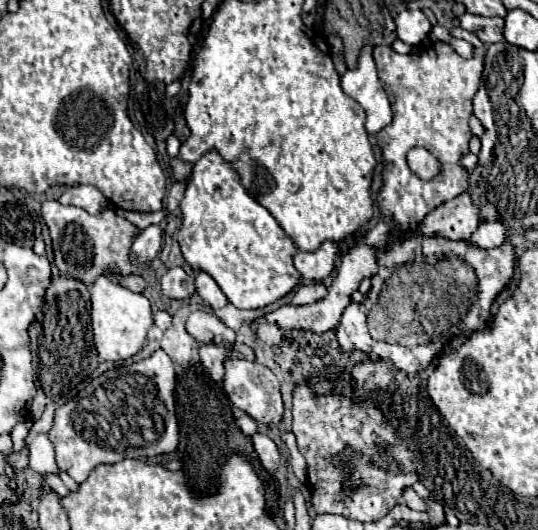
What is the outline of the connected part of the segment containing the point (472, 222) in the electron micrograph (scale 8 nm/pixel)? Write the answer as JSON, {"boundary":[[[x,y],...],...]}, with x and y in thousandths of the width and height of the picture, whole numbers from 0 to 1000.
{"boundary":[[[864,360],[853,372],[801,398],[775,436],[794,447],[820,443],[831,451],[872,451],[890,425],[894,425],[894,398]]]}

